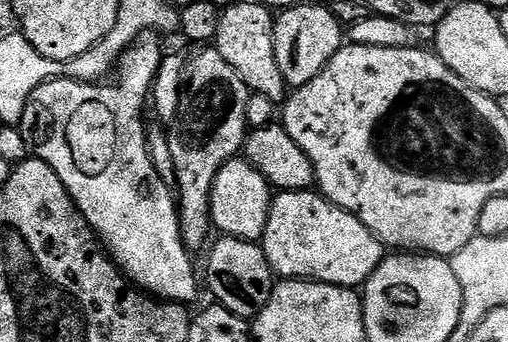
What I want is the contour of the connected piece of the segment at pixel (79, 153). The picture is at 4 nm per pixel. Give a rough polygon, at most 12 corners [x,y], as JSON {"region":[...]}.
{"region":[[164,48],[118,85],[55,77],[20,130],[114,264],[191,303],[200,273],[146,142]]}

